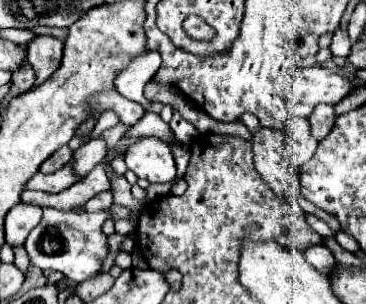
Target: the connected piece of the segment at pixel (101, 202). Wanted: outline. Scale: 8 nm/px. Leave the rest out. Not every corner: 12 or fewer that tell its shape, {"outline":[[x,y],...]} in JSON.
{"outline":[[101,191],[85,203],[85,211],[109,209],[111,191]]}

